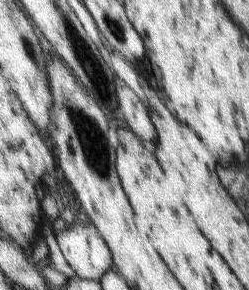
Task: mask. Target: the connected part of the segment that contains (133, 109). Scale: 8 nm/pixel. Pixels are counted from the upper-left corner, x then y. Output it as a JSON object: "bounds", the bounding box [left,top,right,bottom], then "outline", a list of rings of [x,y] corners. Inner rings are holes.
{"bounds":[115,77,158,142],"outline":[[[116,77],[115,85],[117,86],[119,100],[118,108],[129,128],[137,135],[140,134],[140,138],[144,138],[144,142],[154,142],[158,138],[158,134],[156,134],[154,122],[148,114],[148,108],[140,100],[140,96],[118,77]]]}

